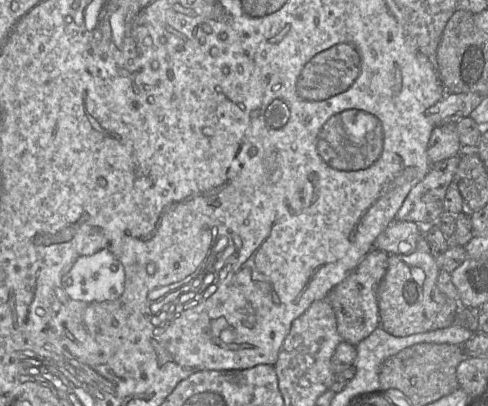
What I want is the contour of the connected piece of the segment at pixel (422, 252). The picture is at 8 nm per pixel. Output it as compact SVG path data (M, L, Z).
M423 234L419 237L414 252L388 256L387 270L377 290L380 326L387 333L403 337L454 324L461 305L439 290L439 272L437 260L431 254L429 243Z

